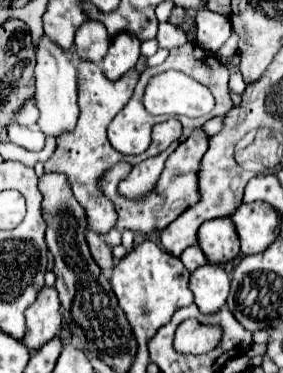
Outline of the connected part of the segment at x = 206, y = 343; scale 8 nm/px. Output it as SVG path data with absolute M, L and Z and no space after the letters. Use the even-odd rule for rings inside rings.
M187 319L177 327L175 349L179 353L201 355L217 347L221 339L221 329L211 325L201 325L197 319Z

